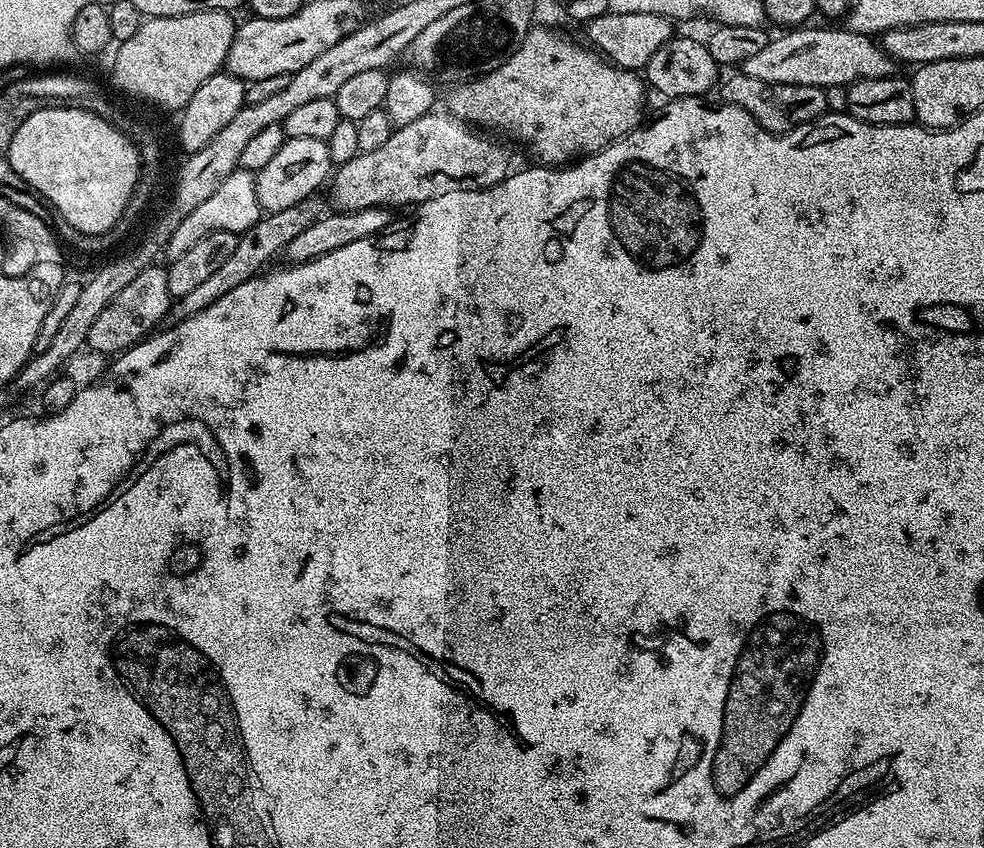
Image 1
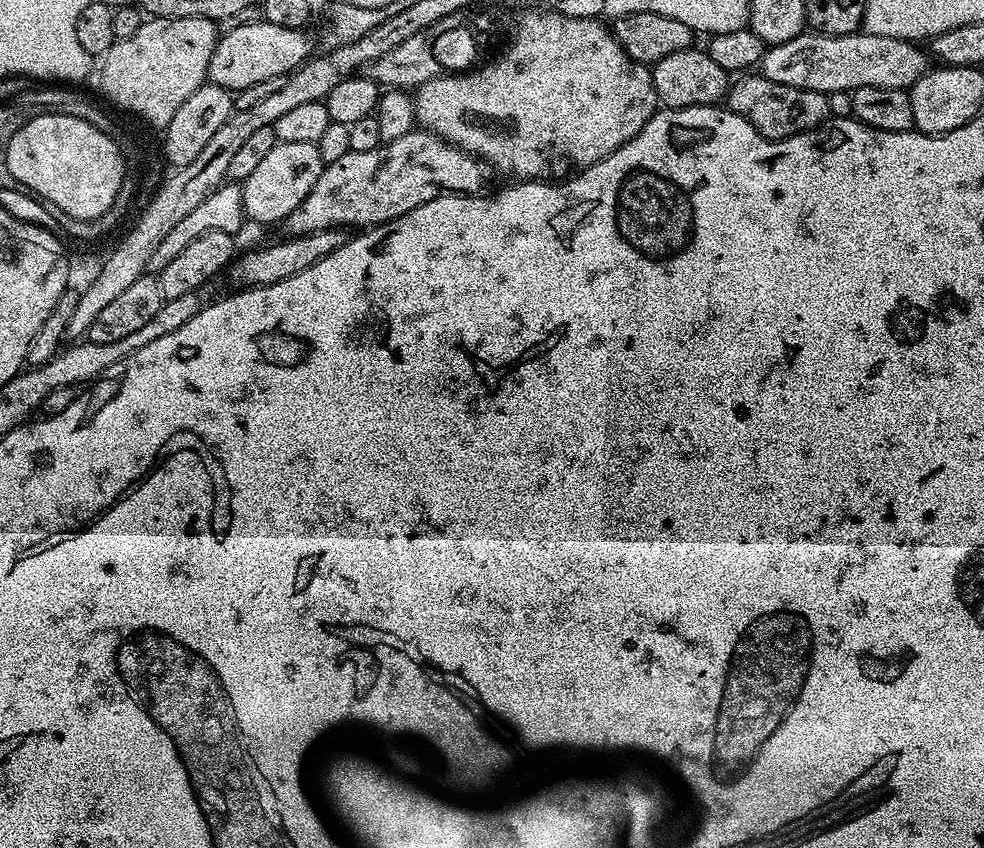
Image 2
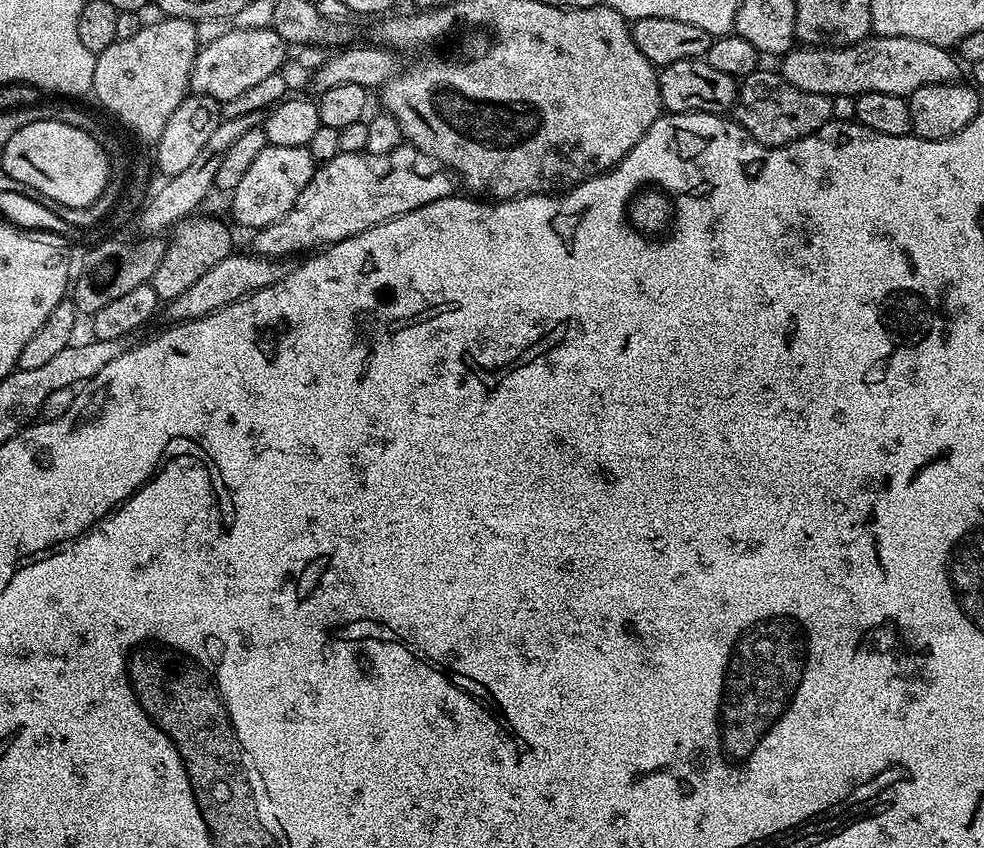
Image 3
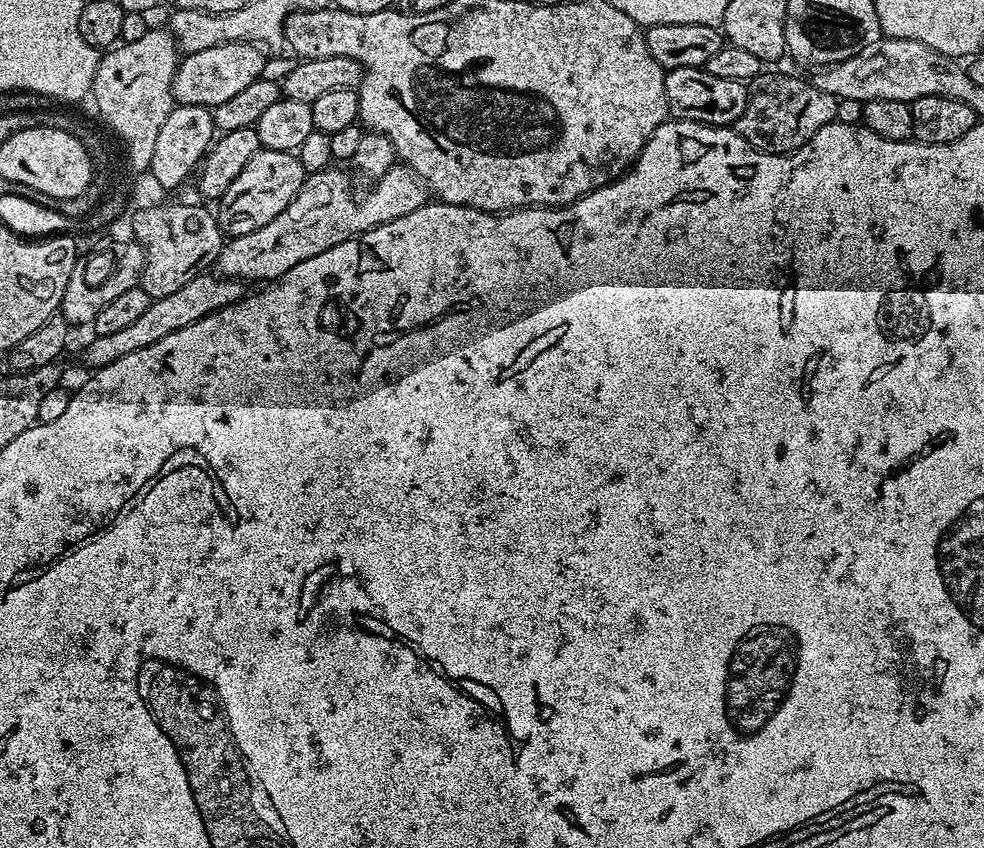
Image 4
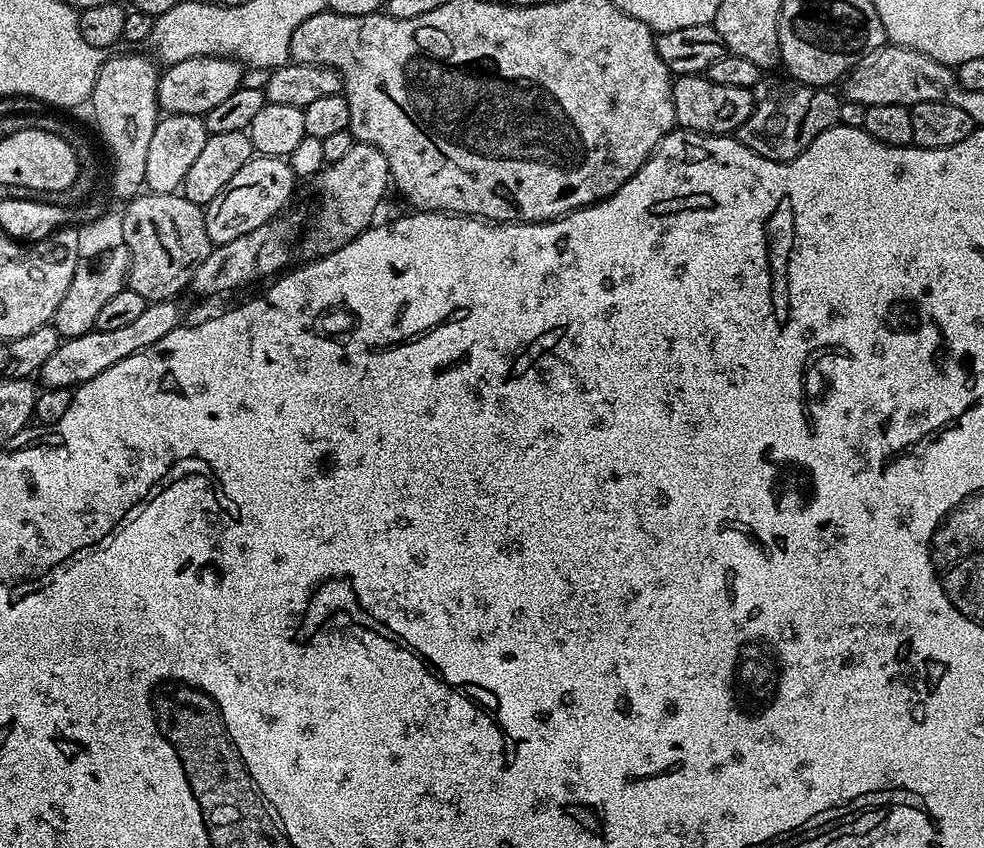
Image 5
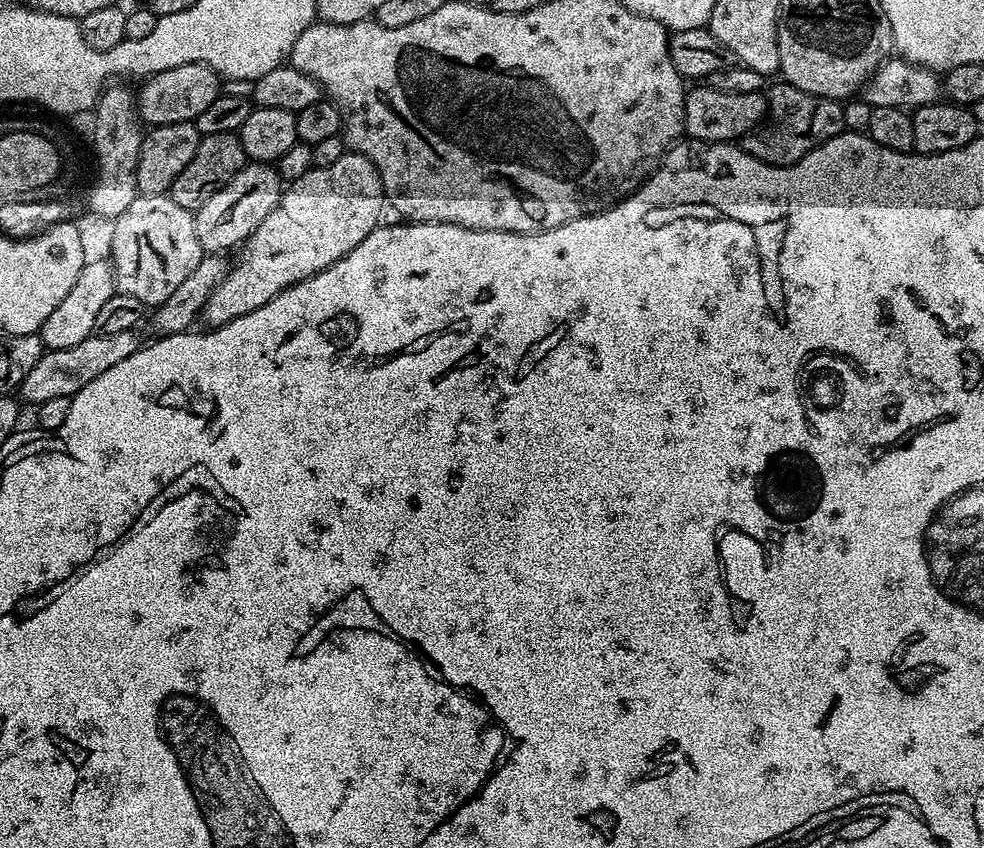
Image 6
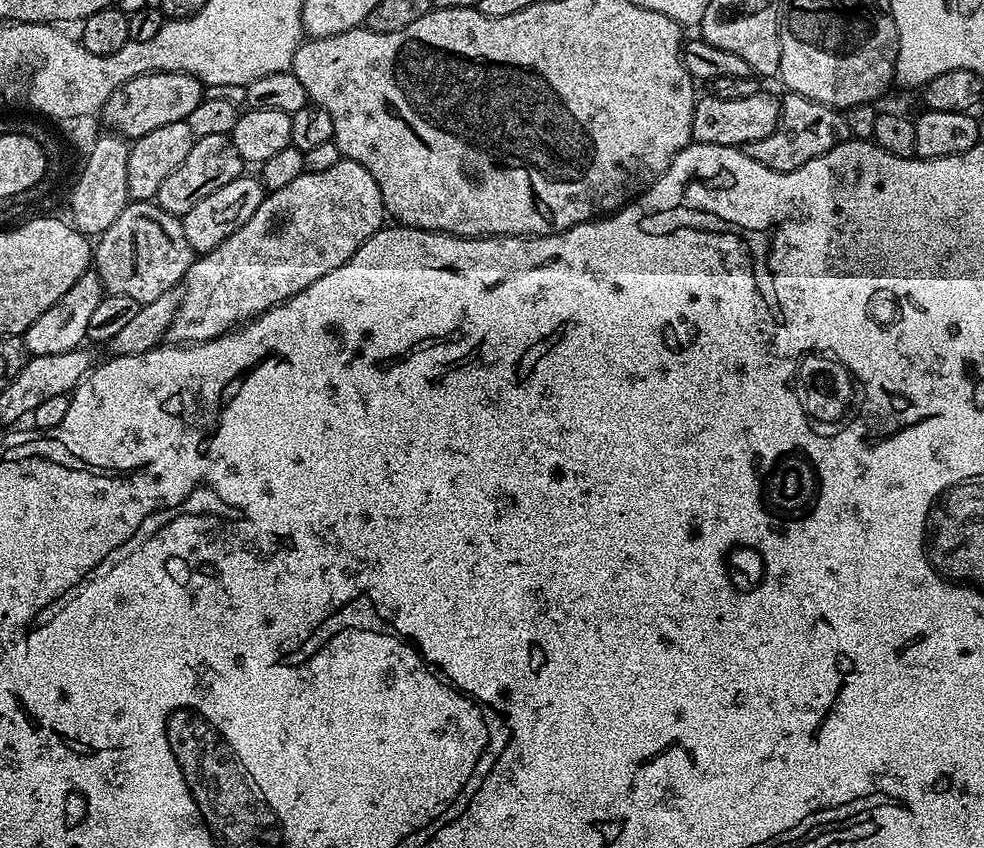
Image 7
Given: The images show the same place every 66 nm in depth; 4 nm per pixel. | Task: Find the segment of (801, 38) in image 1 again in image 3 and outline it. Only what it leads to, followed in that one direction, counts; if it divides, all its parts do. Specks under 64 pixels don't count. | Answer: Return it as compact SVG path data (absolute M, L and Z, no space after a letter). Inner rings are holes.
M877 36L859 40L856 44L848 44L845 48L831 46L796 46L791 52L785 52L779 61L778 71L786 82L798 86L798 90L810 90L814 94L826 97L860 96L864 92L878 94L898 94L907 98L918 86L934 86L935 84L950 84L961 79L957 57L952 56L947 47L934 42L926 42L918 38L905 36Z

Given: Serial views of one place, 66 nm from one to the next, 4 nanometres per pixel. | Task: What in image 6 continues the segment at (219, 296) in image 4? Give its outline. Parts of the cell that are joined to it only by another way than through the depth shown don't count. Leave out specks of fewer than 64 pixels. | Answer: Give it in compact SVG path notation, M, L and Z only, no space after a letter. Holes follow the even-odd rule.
M135 331L122 334L93 334L86 338L86 342L78 342L78 346L66 346L66 350L53 348L45 351L42 358L30 369L30 374L20 383L19 395L24 395L25 405L38 406L42 402L50 402L50 398L73 397L86 382L94 382L98 374L110 370L110 366L118 366L122 358L130 358L142 347L142 340L136 337Z

